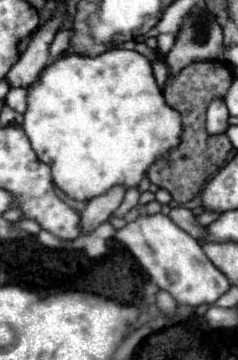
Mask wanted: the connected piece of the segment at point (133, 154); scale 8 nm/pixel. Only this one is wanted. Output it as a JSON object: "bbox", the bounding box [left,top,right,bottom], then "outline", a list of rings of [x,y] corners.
{"bbox":[23,49,183,201],"outline":[[[113,49],[99,57],[59,57],[47,65],[39,79],[27,89],[23,131],[39,161],[51,167],[55,185],[71,199],[91,201],[115,185],[125,189],[139,187],[149,167],[159,159],[167,159],[167,151],[173,151],[179,145],[179,131],[183,131],[183,125],[179,111],[167,107],[167,101],[155,83],[151,61],[137,51]]]}

